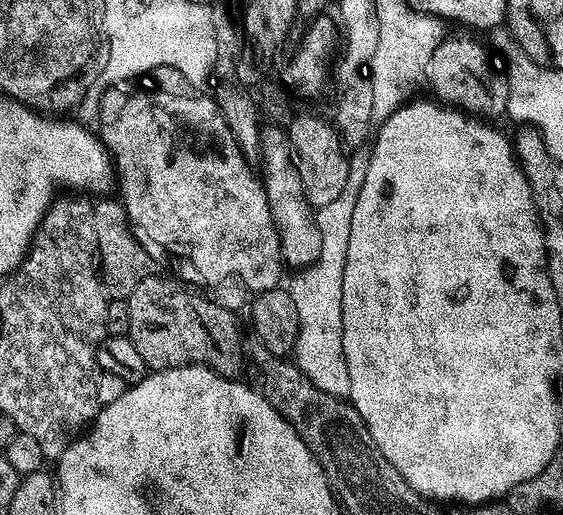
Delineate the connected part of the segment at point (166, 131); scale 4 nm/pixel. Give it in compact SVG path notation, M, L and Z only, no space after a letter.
M109 93L105 97L105 134L100 138L109 150L116 184L121 184L119 200L125 206L129 224L146 242L154 241L159 248L186 257L190 267L213 285L234 277L258 294L282 284L281 248L264 184L258 174L256 177L252 173L254 170L237 146L215 101L185 101L185 97L153 97L149 93L141 93L141 97Z

